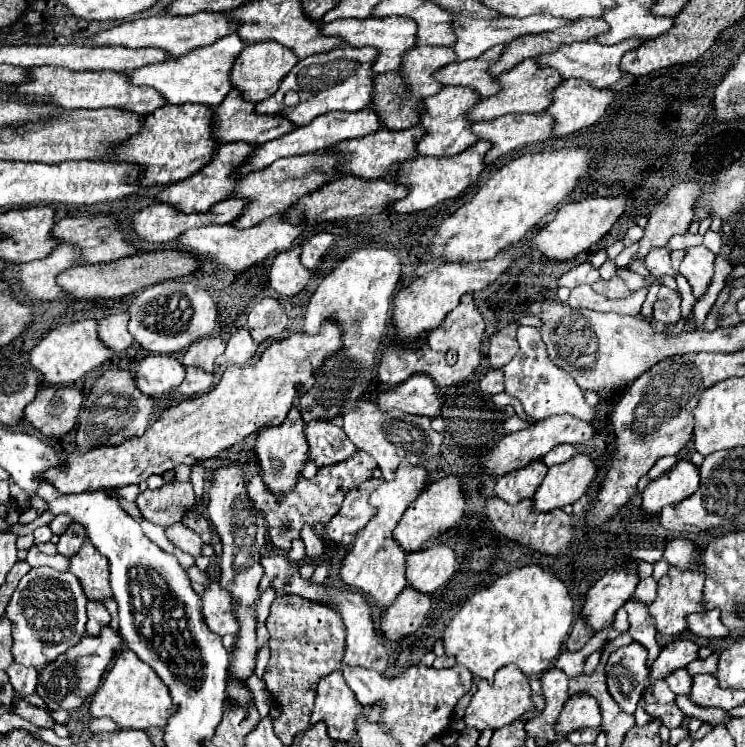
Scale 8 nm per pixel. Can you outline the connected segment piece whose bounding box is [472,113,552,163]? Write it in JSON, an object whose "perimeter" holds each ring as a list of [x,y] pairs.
{"perimeter":[[[518,113],[486,123],[474,123],[472,133],[492,145],[484,157],[484,163],[492,163],[516,147],[550,139],[550,125],[552,119],[546,113]]]}

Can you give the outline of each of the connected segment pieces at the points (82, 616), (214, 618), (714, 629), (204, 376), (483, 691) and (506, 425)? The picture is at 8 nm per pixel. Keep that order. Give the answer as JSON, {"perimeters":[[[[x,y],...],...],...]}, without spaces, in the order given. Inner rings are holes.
{"perimeters":[[[[52,567],[30,569],[18,583],[10,603],[6,607],[6,617],[12,621],[14,637],[14,659],[22,665],[42,667],[70,645],[78,643],[86,633],[86,601],[84,589],[70,571],[56,571]]],[[[212,583],[206,587],[202,595],[204,603],[204,619],[210,631],[216,635],[236,635],[238,633],[238,619],[234,617],[234,597],[230,597],[230,591],[222,589],[218,583]]],[[[708,609],[708,611],[700,611],[700,613],[692,613],[688,621],[688,629],[700,637],[708,637],[708,639],[718,639],[718,637],[726,637],[728,629],[722,625],[720,621],[720,613],[718,609]]],[[[186,367],[186,379],[178,385],[178,391],[184,397],[192,397],[192,395],[202,395],[206,391],[210,391],[214,383],[212,373],[206,373],[198,367]]],[[[506,665],[496,671],[496,677],[492,683],[488,679],[480,679],[478,691],[474,693],[470,705],[464,713],[464,723],[468,727],[476,727],[478,731],[498,729],[498,727],[512,723],[514,719],[520,719],[526,711],[532,711],[532,709],[534,709],[534,703],[530,699],[528,677],[524,677],[516,665]]],[[[517,414],[503,423],[503,430],[506,434],[528,428],[530,426],[528,421],[522,420]]]]}

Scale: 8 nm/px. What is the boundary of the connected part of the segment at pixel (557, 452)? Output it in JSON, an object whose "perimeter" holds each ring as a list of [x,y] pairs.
{"perimeter":[[[564,443],[564,445],[554,447],[550,453],[546,453],[546,457],[544,457],[542,461],[544,461],[548,467],[552,467],[552,465],[558,465],[558,463],[566,463],[574,453],[576,453],[576,447]]]}

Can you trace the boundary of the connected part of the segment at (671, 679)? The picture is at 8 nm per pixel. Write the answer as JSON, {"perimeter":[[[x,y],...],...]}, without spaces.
{"perimeter":[[[676,669],[676,671],[666,675],[666,683],[670,685],[670,689],[676,695],[688,695],[690,685],[692,685],[692,677],[686,673],[686,669]]]}

